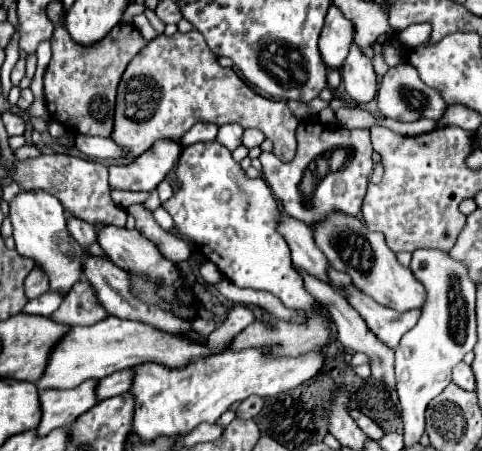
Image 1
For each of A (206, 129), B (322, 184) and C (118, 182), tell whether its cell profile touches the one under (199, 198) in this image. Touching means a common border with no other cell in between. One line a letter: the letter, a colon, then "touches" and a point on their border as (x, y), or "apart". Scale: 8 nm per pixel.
A: touches (200, 142)
B: touches (272, 192)
C: touches (178, 157)

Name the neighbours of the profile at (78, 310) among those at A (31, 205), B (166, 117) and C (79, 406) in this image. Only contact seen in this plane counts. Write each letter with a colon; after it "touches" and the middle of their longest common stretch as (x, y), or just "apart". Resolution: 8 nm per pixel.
A: touches (72, 287)
B: apart
C: apart

